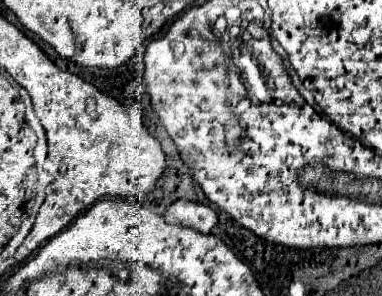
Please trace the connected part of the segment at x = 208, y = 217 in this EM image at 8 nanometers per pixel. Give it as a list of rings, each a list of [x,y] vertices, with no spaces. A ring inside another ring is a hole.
[[[177,200],[165,210],[165,218],[175,224],[183,224],[189,228],[195,228],[203,234],[209,234],[211,228],[217,224],[217,214],[207,204],[189,202],[189,200]]]

